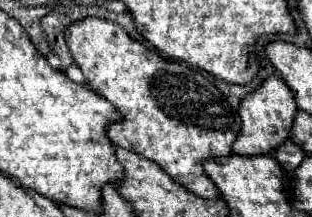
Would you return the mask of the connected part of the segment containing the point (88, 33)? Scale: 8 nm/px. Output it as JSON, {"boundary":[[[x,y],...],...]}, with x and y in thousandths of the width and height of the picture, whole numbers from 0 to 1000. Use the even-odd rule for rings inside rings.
{"boundary":[[[272,83],[260,101],[228,111],[215,129],[215,203],[221,203],[221,230],[228,230],[247,304],[279,350],[285,406],[298,406],[330,452],[343,452],[394,535],[394,562],[362,571],[343,599],[356,654],[369,673],[426,691],[433,710],[490,737],[554,829],[567,829],[580,857],[593,857],[619,894],[631,894],[644,912],[708,912],[696,857],[657,802],[651,747],[663,728],[747,710],[740,654],[753,654],[753,636],[766,627],[766,599],[772,599],[766,516],[760,516],[766,470],[804,415],[830,406],[837,378],[804,378],[785,396],[728,387],[631,304],[619,313],[606,295],[516,258],[510,240],[426,184],[381,111],[349,101],[349,92],[324,92],[324,83]]]}

